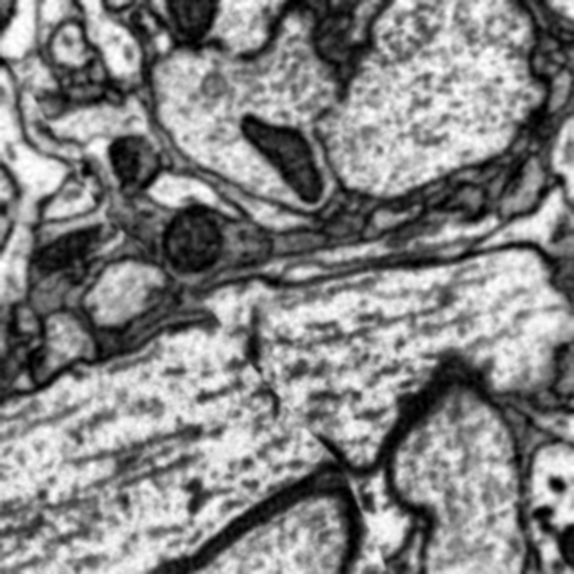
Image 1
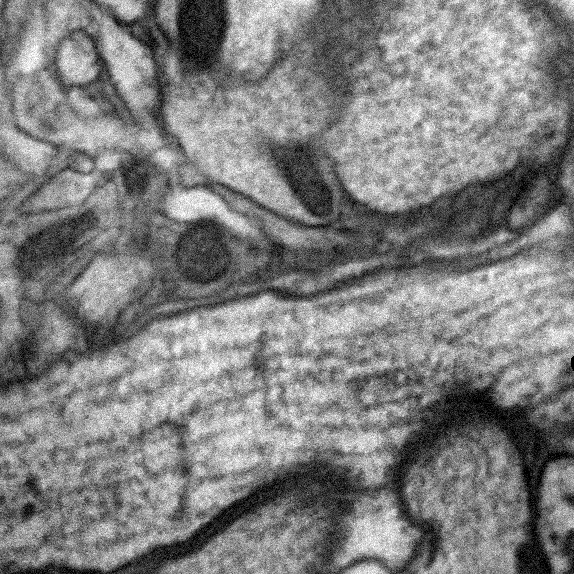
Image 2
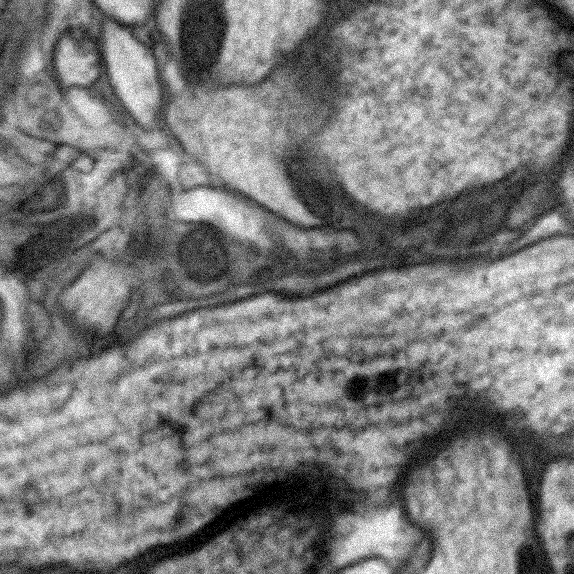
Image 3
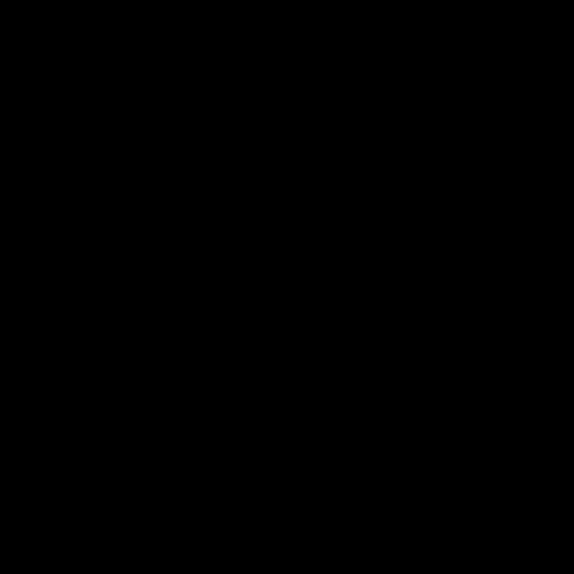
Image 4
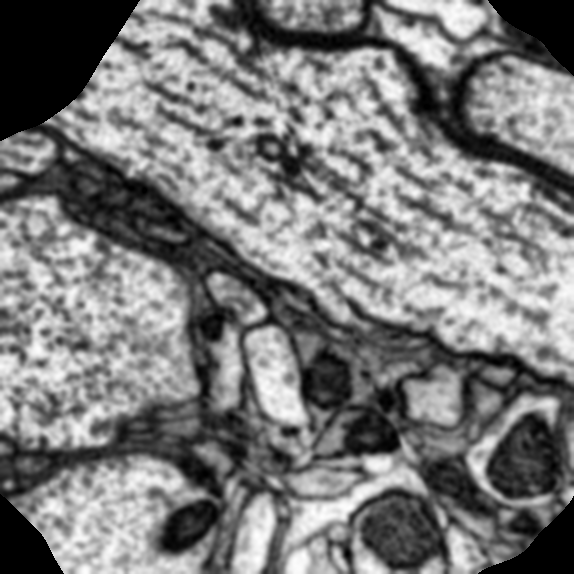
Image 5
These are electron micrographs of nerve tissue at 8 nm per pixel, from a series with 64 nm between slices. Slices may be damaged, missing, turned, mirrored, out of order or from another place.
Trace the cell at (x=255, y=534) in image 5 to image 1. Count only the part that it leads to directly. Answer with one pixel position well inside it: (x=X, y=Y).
(x=123, y=55)

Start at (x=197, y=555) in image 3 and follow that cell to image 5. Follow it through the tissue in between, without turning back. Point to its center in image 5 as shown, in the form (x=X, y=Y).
(x=562, y=120)

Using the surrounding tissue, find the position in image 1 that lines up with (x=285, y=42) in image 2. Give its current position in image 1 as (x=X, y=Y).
(x=276, y=29)

